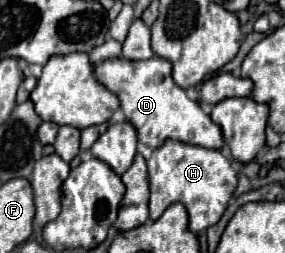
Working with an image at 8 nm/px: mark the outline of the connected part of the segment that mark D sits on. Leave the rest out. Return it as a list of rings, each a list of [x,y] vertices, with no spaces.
[[[124,58],[104,60],[94,68],[94,74],[100,84],[104,84],[110,92],[120,98],[120,108],[126,114],[126,120],[136,128],[138,140],[148,148],[158,148],[166,140],[180,140],[186,144],[196,144],[212,150],[224,148],[222,128],[210,120],[208,114],[202,112],[200,104],[190,100],[186,92],[174,84],[170,78],[172,66],[164,58],[150,58],[140,62],[130,62]]]

